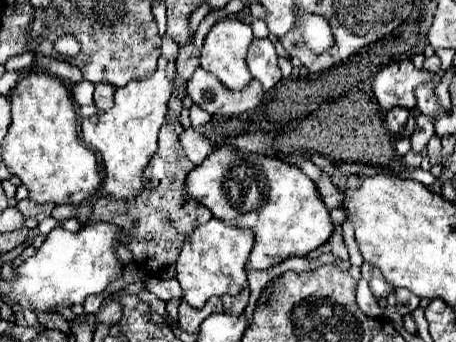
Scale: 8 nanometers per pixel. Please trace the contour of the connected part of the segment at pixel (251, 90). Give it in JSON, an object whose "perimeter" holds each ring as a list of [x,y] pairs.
{"perimeter":[[[198,67],[188,81],[186,93],[192,101],[208,111],[210,115],[238,115],[250,109],[256,109],[262,103],[264,89],[260,81],[252,79],[244,91],[232,91],[224,87],[212,73]]]}

